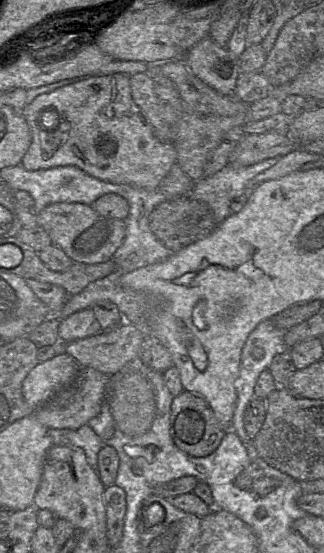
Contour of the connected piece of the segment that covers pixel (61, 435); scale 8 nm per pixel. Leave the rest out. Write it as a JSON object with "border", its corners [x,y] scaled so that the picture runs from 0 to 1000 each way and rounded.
{"border":[[[272,767],[235,778],[151,776],[148,785],[167,805],[250,812],[269,837],[296,850],[302,819],[321,803]]]}

